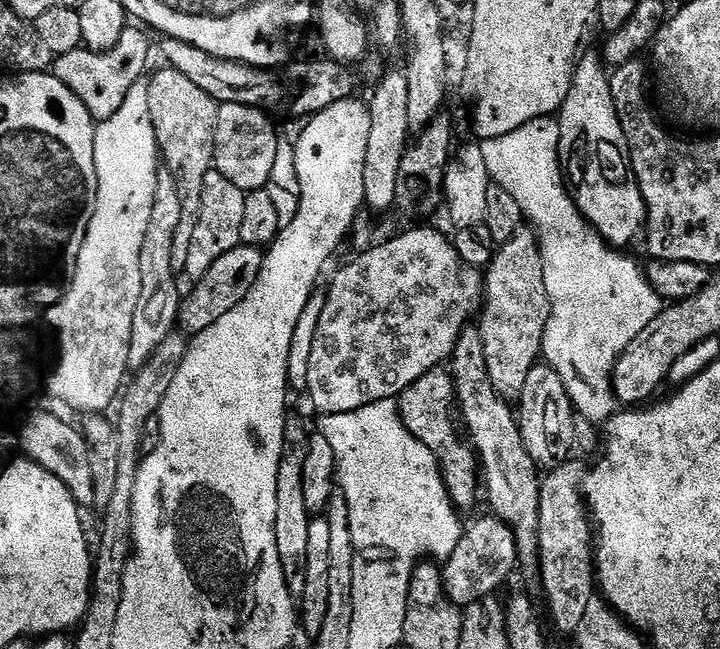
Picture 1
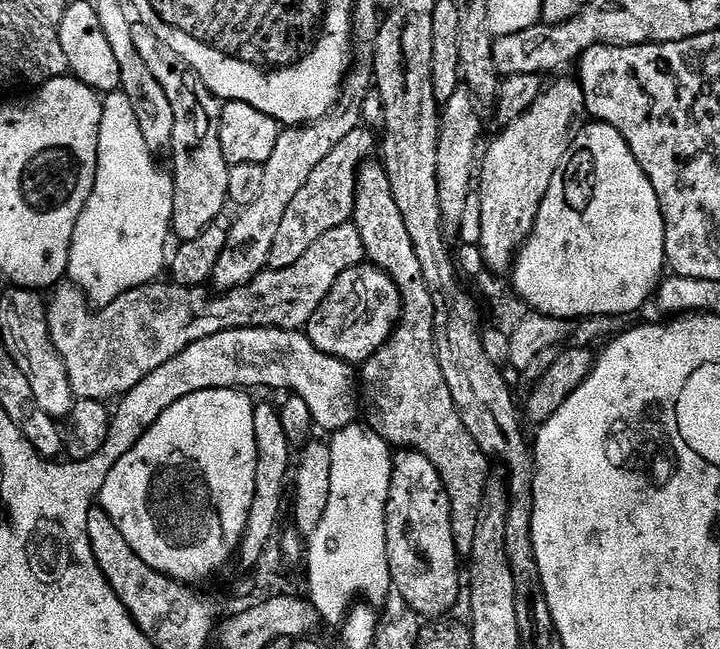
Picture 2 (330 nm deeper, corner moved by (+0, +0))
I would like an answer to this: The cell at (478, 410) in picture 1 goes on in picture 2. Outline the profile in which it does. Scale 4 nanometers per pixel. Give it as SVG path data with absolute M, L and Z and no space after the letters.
M467 87L454 90L454 98L442 106L440 137L438 138L438 210L442 212L444 235L448 238L461 235L462 214L468 200L474 196L474 173L478 168L476 143L480 140L480 118L476 114L477 101Z

